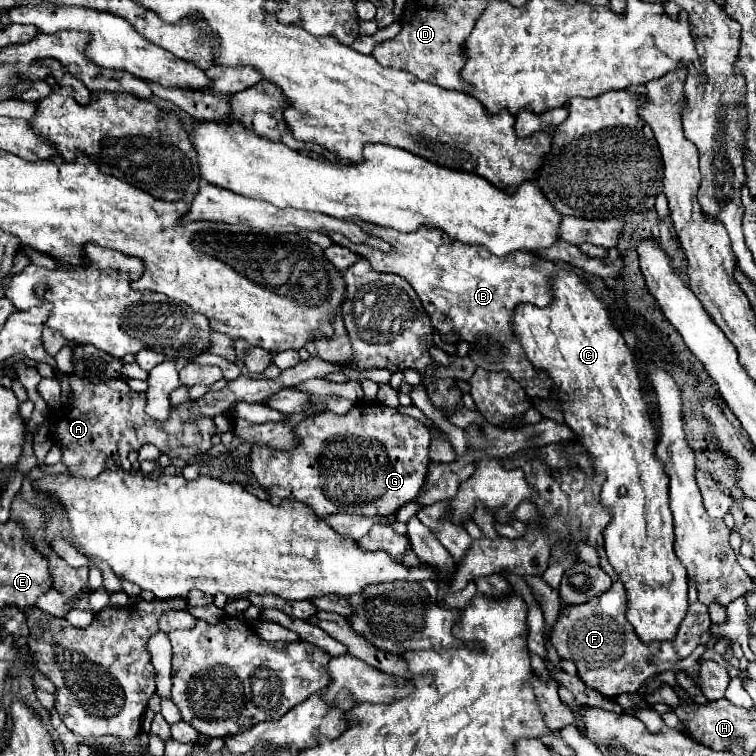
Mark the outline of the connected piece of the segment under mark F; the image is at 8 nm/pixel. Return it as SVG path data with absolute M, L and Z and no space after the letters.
M614 582L610 590L592 602L564 606L562 616L554 624L550 642L560 658L572 660L576 664L580 680L606 698L616 698L626 692L634 694L640 684L676 668L676 662L680 660L674 642L644 644L636 636L632 624L626 618L626 590L622 582Z

